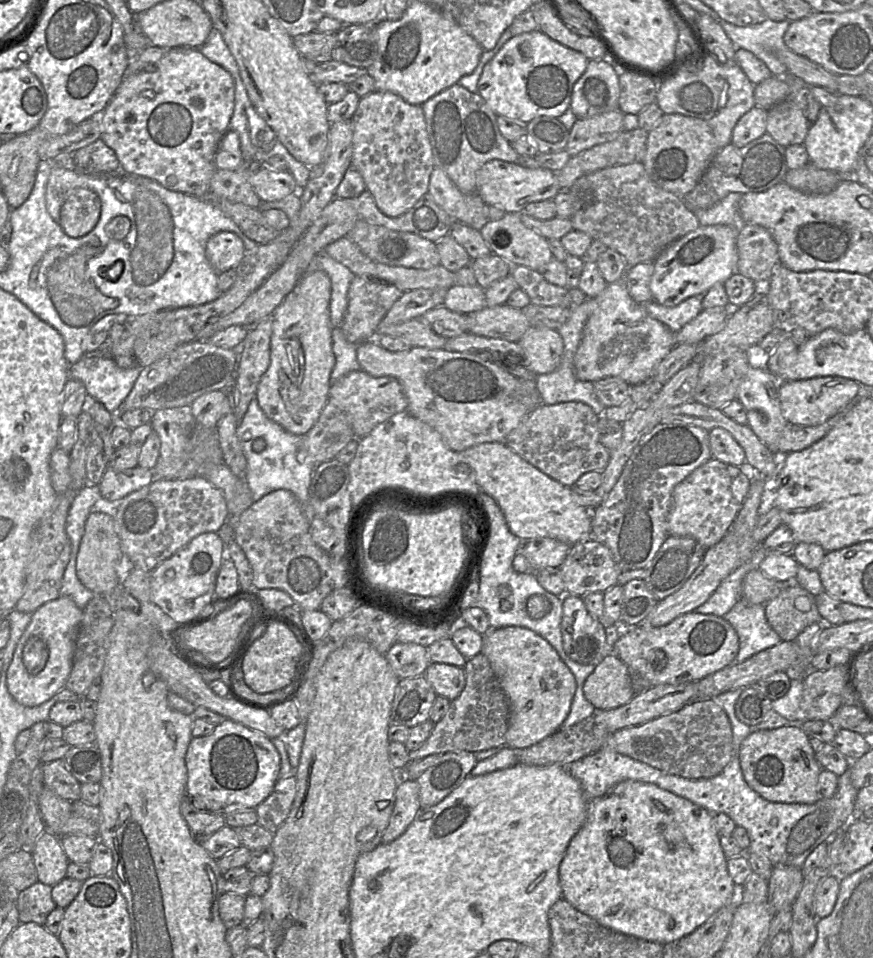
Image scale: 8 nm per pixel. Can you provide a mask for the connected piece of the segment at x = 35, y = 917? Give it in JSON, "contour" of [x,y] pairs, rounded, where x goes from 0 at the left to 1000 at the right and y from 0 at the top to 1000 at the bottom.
{"contour":[[[42,920],[22,931],[18,944],[23,963],[52,965],[55,955],[65,947],[60,938],[60,926]]]}

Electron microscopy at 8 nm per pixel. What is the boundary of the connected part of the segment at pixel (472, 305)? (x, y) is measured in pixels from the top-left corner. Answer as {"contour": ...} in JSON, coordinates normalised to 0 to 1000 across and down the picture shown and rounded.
{"contour":[[[521,296],[513,302],[507,319],[528,328],[549,325],[557,319],[556,303],[548,296],[543,299]]]}

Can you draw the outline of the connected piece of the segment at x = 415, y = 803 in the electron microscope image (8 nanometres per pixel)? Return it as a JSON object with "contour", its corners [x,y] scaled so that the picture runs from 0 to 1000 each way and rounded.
{"contour":[[[459,812],[452,827],[452,839],[438,880],[444,881],[457,875],[483,844],[478,814]]]}

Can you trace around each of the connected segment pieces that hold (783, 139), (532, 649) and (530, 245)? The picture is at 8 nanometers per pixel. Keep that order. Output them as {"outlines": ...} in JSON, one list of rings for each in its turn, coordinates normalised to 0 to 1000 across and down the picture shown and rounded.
{"outlines":[[[[900,103],[879,116],[877,138],[898,153],[920,150],[928,132],[907,103]]],[[[598,654],[565,656],[551,663],[551,681],[559,687],[584,737],[578,779],[605,781],[643,761],[654,740],[660,710],[637,678],[619,663]]],[[[580,221],[572,230],[560,230],[549,241],[562,263],[584,276],[616,283],[633,269],[628,249],[601,236],[596,222]]]]}

